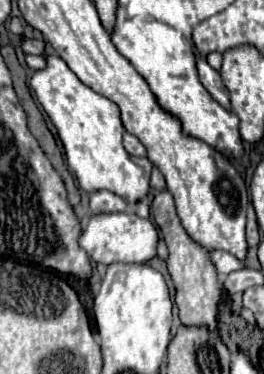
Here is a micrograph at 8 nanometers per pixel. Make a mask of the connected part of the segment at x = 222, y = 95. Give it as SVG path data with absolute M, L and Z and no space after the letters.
M198 58L198 60L196 60L196 68L198 68L200 82L202 82L202 84L204 84L204 88L210 92L210 96L212 96L216 102L220 102L224 108L228 108L228 110L230 110L228 90L224 88L220 74L218 74L214 68L210 68L210 64L208 64L206 60L202 60L202 58Z

